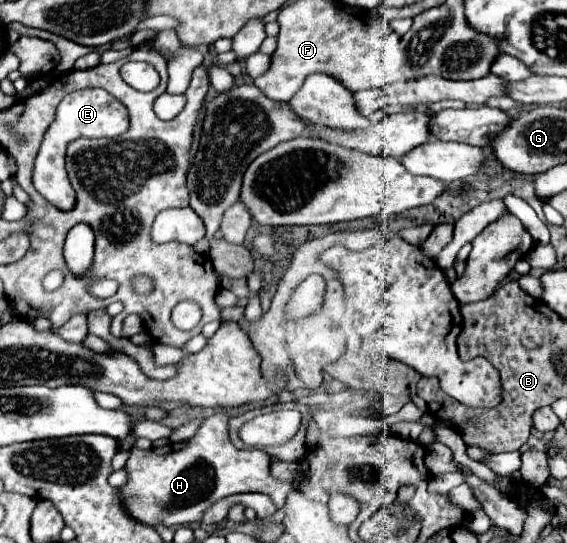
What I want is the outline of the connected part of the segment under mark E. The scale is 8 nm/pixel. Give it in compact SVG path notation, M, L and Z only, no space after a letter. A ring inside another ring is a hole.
M86 88L86 90L76 90L76 92L68 94L60 102L60 106L56 110L56 120L46 130L40 152L36 156L36 162L34 162L34 186L36 186L36 190L46 200L50 200L54 206L58 206L60 210L70 210L76 202L76 194L74 194L74 188L71 186L65 168L66 146L72 140L82 138L82 136L114 138L114 136L120 136L122 132L126 132L128 126L130 126L130 118L128 118L126 106L122 106L122 102L118 102L106 90Z

